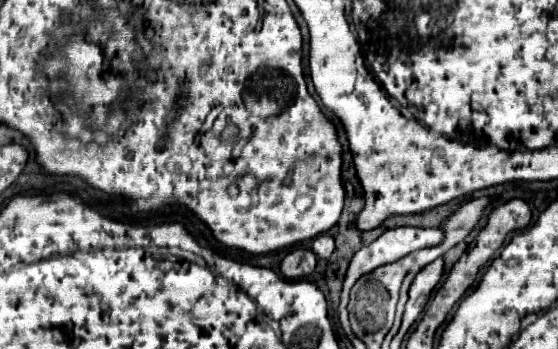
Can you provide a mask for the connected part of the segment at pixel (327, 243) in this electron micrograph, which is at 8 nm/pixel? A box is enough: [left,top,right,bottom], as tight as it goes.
[312,234,334,258]

